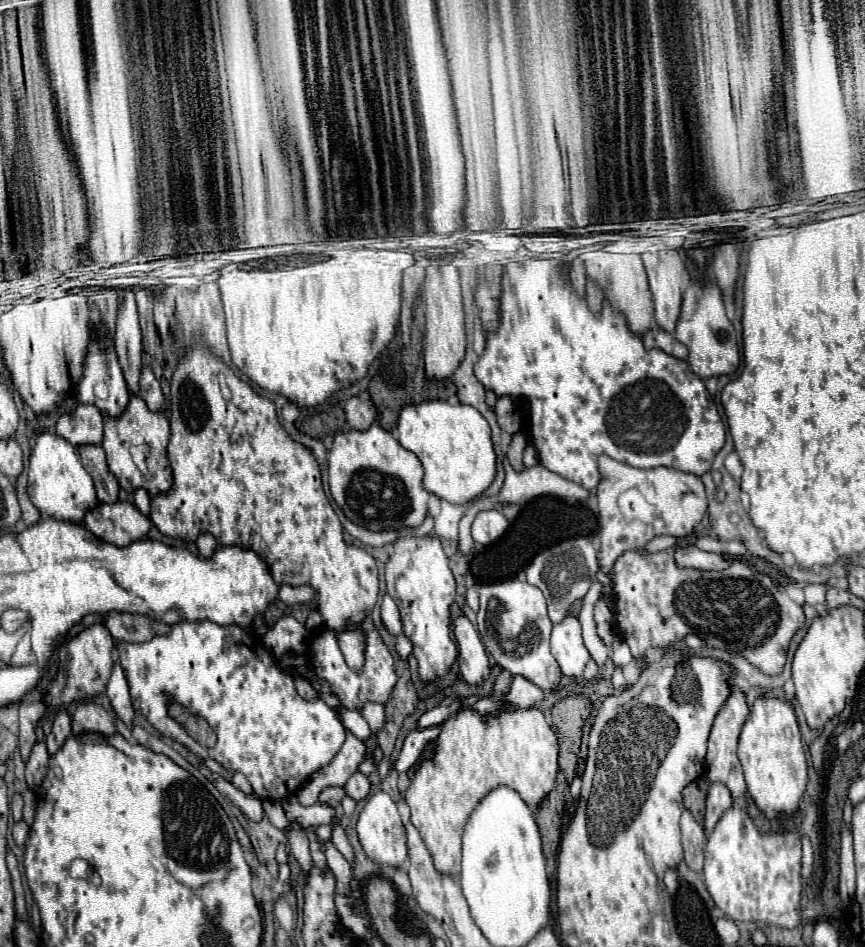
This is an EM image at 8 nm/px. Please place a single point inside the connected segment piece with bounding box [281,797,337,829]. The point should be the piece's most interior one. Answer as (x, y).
(319, 814)

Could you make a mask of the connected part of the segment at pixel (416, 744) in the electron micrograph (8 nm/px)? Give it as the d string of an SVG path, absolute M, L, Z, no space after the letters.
M431 725L431 727L425 727L425 729L413 729L407 737L405 737L405 743L403 743L403 749L401 749L401 755L395 763L395 769L401 773L401 771L409 771L417 759L421 757L423 749L435 741L435 737L439 737L439 729L441 725Z

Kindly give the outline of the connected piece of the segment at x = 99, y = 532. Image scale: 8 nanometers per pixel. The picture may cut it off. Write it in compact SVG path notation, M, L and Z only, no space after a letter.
M117 501L113 505L101 503L87 513L83 523L95 537L117 547L145 539L151 527L151 519L129 501Z

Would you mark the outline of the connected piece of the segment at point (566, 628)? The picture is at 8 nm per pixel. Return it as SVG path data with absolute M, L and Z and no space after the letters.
M567 615L561 623L553 625L551 633L551 653L557 659L561 673L565 677L581 677L587 661L591 659L587 647L583 645L581 623L577 617Z

